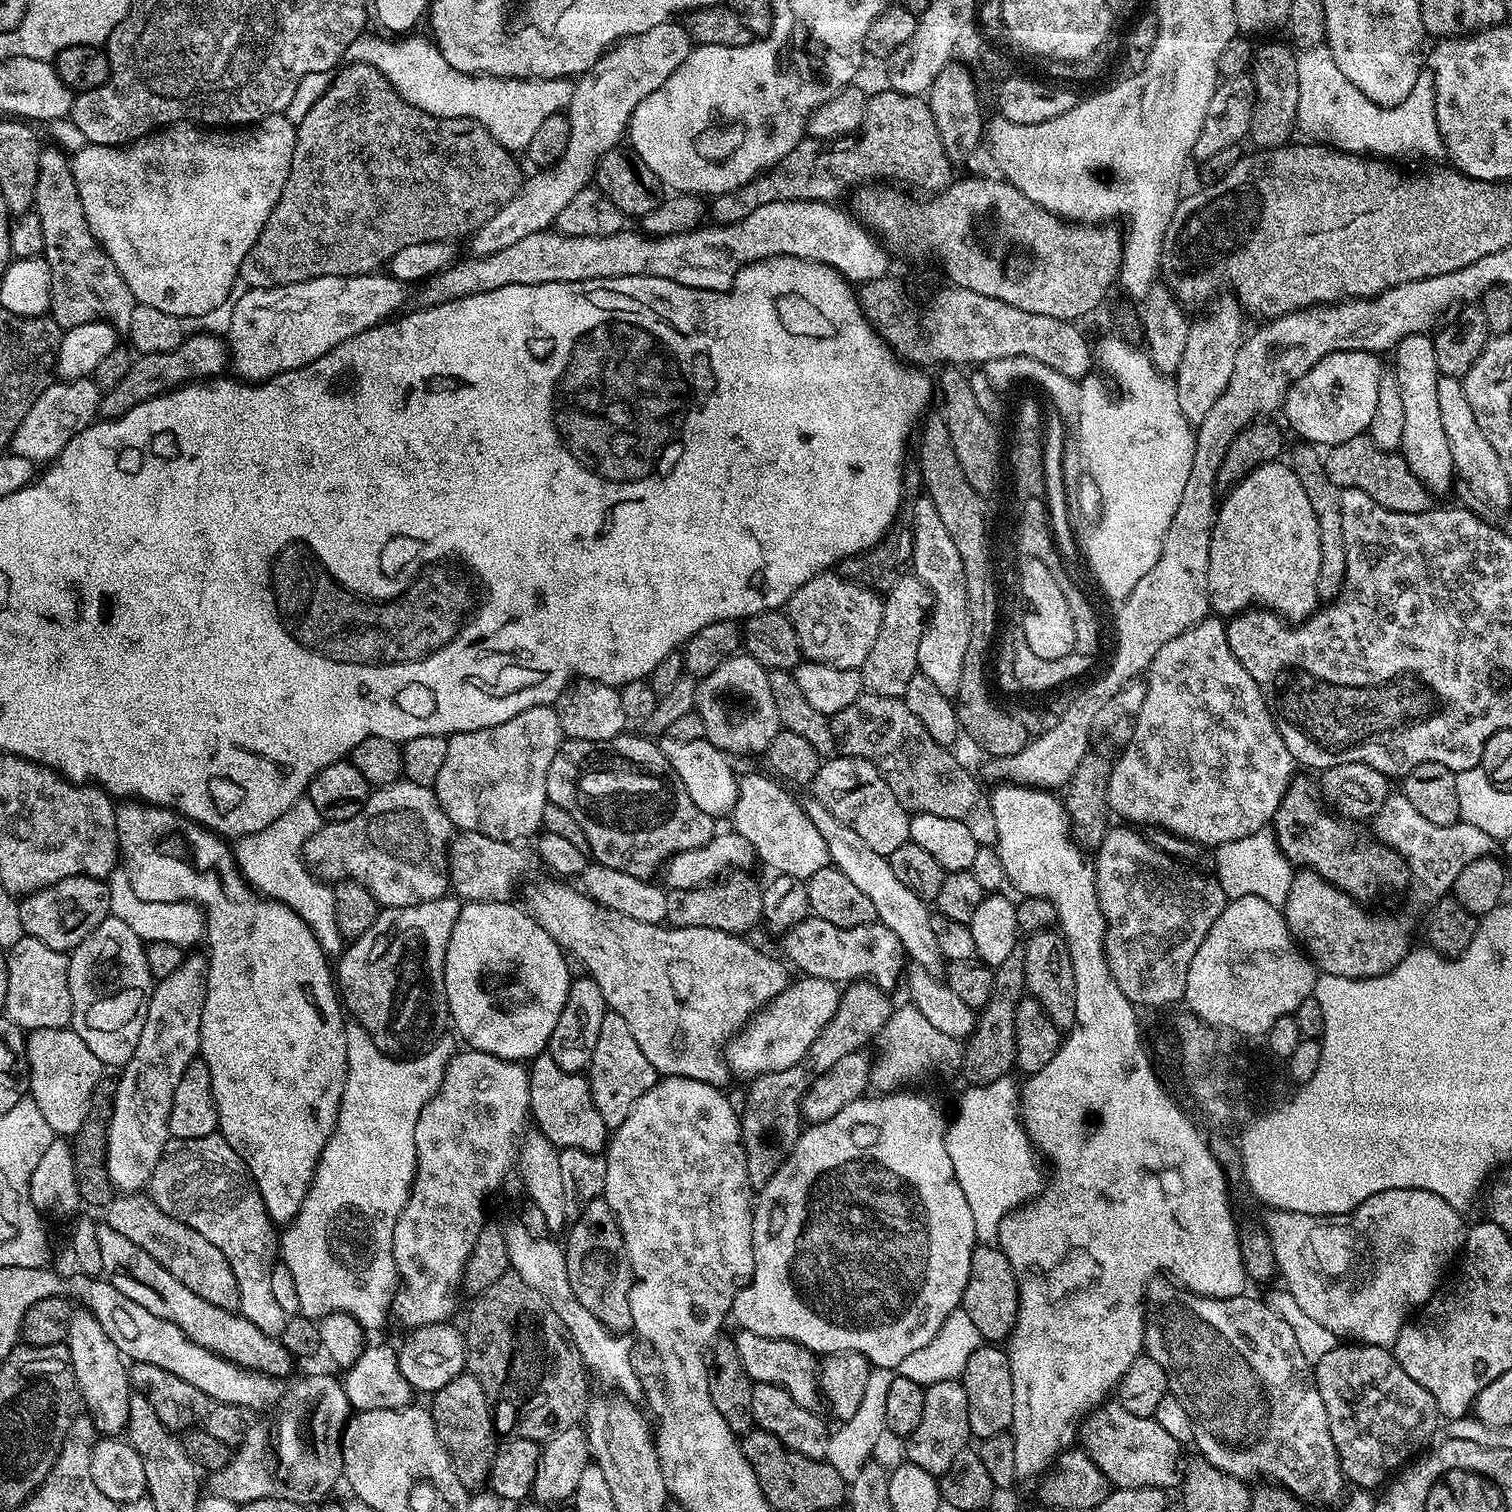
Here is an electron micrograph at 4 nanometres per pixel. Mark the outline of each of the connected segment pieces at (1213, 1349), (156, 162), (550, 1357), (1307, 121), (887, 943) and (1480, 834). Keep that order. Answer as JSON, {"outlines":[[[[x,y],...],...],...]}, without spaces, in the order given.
{"outlines":[[[[1180,1294],[1177,1300],[1172,1300],[1169,1304],[1164,1304],[1161,1308],[1156,1308],[1147,1313],[1144,1318],[1144,1352],[1147,1354],[1151,1360],[1158,1362],[1158,1366],[1162,1366],[1162,1370],[1168,1375],[1168,1387],[1170,1389],[1171,1395],[1179,1396],[1185,1404],[1188,1405],[1189,1409],[1195,1415],[1192,1418],[1192,1440],[1194,1445],[1196,1444],[1196,1452],[1206,1460],[1209,1461],[1218,1471],[1223,1472],[1227,1477],[1236,1477],[1239,1480],[1245,1482],[1253,1482],[1259,1476],[1266,1476],[1275,1482],[1279,1487],[1287,1489],[1292,1493],[1293,1496],[1297,1498],[1305,1498],[1304,1496],[1317,1496],[1320,1500],[1332,1500],[1340,1492],[1340,1487],[1345,1487],[1346,1481],[1344,1479],[1343,1472],[1340,1471],[1340,1459],[1336,1453],[1336,1447],[1334,1446],[1334,1438],[1330,1438],[1330,1422],[1326,1418],[1326,1406],[1322,1406],[1322,1394],[1318,1394],[1318,1386],[1316,1385],[1316,1374],[1314,1371],[1313,1361],[1306,1358],[1306,1354],[1302,1354],[1302,1350],[1298,1346],[1298,1338],[1294,1338],[1294,1330],[1290,1330],[1290,1326],[1286,1326],[1286,1322],[1281,1316],[1276,1316],[1274,1310],[1270,1310],[1270,1306],[1263,1299],[1255,1300],[1251,1294],[1245,1294],[1242,1296],[1235,1296],[1234,1298],[1210,1298],[1209,1296],[1198,1296],[1195,1294]]],[[[284,114],[265,116],[251,126],[236,126],[231,130],[213,130],[191,122],[177,122],[159,130],[153,130],[147,136],[133,140],[131,144],[90,144],[85,143],[71,157],[74,182],[78,186],[78,198],[82,198],[82,210],[90,230],[95,234],[105,254],[114,262],[118,274],[130,286],[130,294],[134,294],[136,303],[154,306],[154,310],[162,310],[165,314],[174,314],[181,318],[199,318],[202,314],[210,314],[214,306],[222,306],[233,295],[232,287],[238,284],[240,264],[246,258],[250,246],[258,238],[266,218],[274,210],[282,190],[286,186],[286,178],[290,174],[290,166],[294,158],[296,145],[296,125],[292,124]]],[[[505,1274],[498,1278],[498,1282],[494,1282],[494,1286],[479,1293],[475,1300],[476,1305],[468,1316],[468,1328],[466,1327],[466,1368],[474,1378],[478,1378],[486,1394],[497,1433],[543,1442],[551,1440],[562,1430],[577,1427],[590,1399],[589,1377],[558,1314],[550,1310],[546,1298],[542,1298],[534,1286],[526,1286],[522,1278],[515,1274]]],[[[1321,43],[1310,49],[1299,49],[1296,57],[1296,70],[1298,72],[1298,110],[1296,111],[1296,124],[1304,132],[1313,132],[1313,137],[1320,138],[1323,132],[1332,135],[1331,143],[1345,152],[1357,154],[1371,154],[1376,158],[1392,158],[1388,156],[1425,156],[1428,160],[1436,160],[1445,155],[1444,140],[1440,137],[1436,111],[1434,110],[1434,90],[1432,77],[1422,74],[1414,82],[1414,90],[1400,104],[1393,108],[1383,108],[1381,104],[1370,102],[1342,70],[1338,70],[1338,62],[1330,54],[1327,43]]],[[[809,915],[807,920],[798,922],[794,928],[783,933],[782,940],[785,952],[783,955],[793,965],[796,963],[803,975],[814,978],[837,982],[871,980],[878,988],[892,990],[896,979],[899,976],[901,979],[906,968],[906,953],[898,934],[894,934],[894,930],[879,922],[839,928],[834,926],[834,922],[826,922],[822,918]]],[[[1390,794],[1378,814],[1370,821],[1371,831],[1375,839],[1381,840],[1397,852],[1410,873],[1410,880],[1416,885],[1412,892],[1420,900],[1435,902],[1442,896],[1449,895],[1452,883],[1474,862],[1483,856],[1491,856],[1498,848],[1498,842],[1486,830],[1480,830],[1473,824],[1457,822],[1450,826],[1438,826],[1430,822],[1410,806],[1408,799],[1402,794]]]]}

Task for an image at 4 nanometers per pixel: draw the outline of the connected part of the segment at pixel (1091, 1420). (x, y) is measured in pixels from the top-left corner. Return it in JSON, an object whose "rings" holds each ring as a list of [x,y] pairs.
{"rings":[[[1105,1402],[1083,1417],[1078,1424],[1083,1451],[1102,1470],[1109,1485],[1118,1488],[1174,1489],[1181,1483],[1181,1441],[1173,1438],[1152,1416],[1130,1414],[1118,1402]]]}

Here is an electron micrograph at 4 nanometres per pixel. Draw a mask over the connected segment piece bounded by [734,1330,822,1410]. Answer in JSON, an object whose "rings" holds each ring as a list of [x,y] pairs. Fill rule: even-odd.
{"rings":[[[737,1331],[734,1339],[738,1346],[738,1358],[742,1358],[742,1366],[746,1366],[746,1374],[758,1384],[780,1386],[798,1402],[798,1406],[806,1406],[813,1410],[822,1404],[822,1393],[818,1379],[818,1356],[808,1348],[803,1348],[796,1340],[782,1338],[766,1338],[762,1334]]]}

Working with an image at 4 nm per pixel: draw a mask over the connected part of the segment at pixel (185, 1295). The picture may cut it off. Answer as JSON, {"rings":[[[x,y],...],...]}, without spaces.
{"rings":[[[106,1222],[96,1225],[98,1234],[98,1250],[102,1250],[103,1275],[122,1282],[119,1287],[130,1302],[138,1302],[138,1306],[150,1310],[150,1314],[158,1314],[166,1322],[172,1322],[190,1338],[190,1342],[198,1342],[206,1350],[217,1352],[222,1358],[232,1360],[240,1368],[250,1368],[263,1376],[284,1378],[294,1364],[294,1357],[285,1350],[277,1337],[267,1336],[262,1330],[244,1316],[233,1314],[229,1309],[218,1308],[198,1298],[194,1290],[190,1290],[166,1266],[162,1266],[142,1246],[134,1246],[130,1238],[123,1237]]]}

